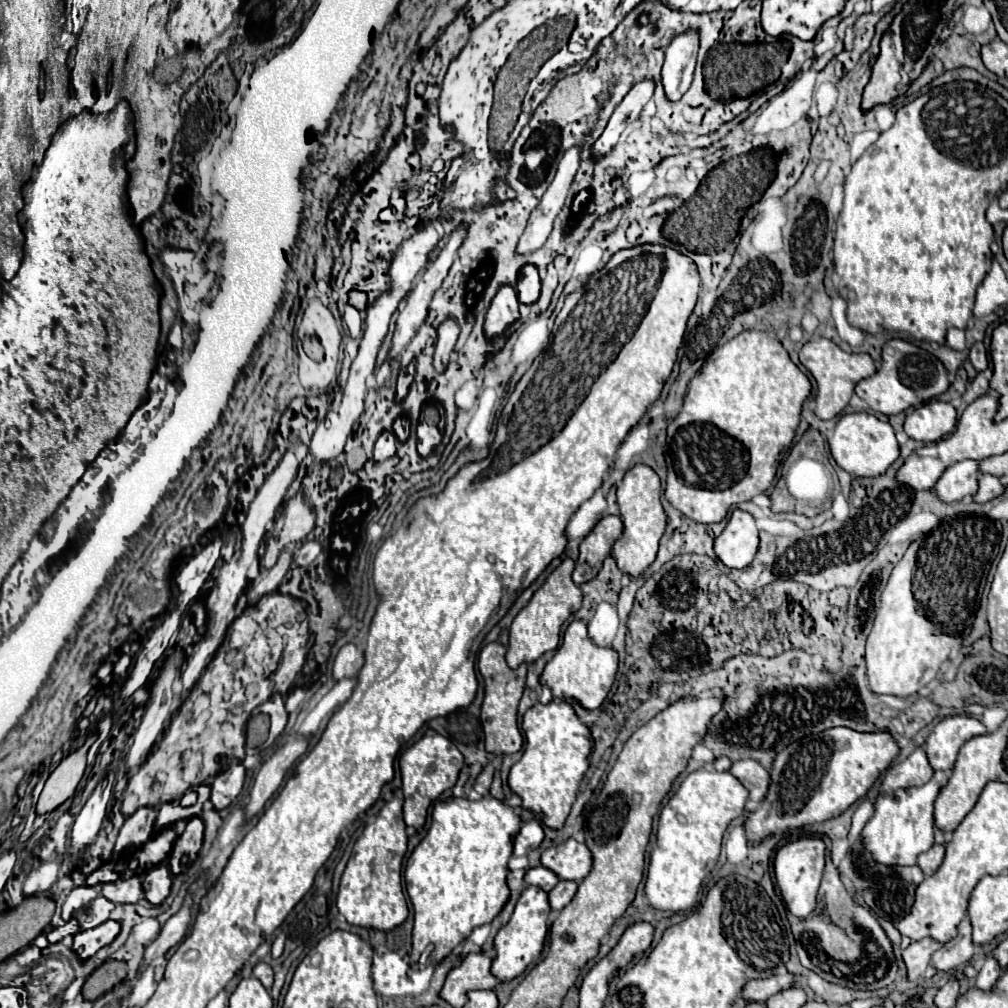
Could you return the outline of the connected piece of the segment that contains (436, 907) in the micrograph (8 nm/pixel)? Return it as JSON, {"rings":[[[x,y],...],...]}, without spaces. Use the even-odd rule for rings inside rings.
{"rings":[[[494,797],[434,803],[430,829],[408,857],[404,869],[406,891],[414,907],[412,963],[420,959],[420,953],[428,945],[434,945],[430,957],[442,961],[474,927],[490,923],[508,901],[508,859],[512,855],[512,841],[520,829],[520,817],[512,811],[512,807]]]}

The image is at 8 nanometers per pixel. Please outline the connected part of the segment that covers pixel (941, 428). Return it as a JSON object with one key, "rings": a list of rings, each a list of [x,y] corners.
{"rings":[[[926,401],[908,411],[904,431],[916,441],[938,441],[956,427],[956,409],[946,401]]]}

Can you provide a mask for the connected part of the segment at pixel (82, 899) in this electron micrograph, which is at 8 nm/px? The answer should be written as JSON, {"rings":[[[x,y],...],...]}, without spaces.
{"rings":[[[80,885],[80,887],[74,887],[74,889],[70,891],[70,895],[68,895],[68,899],[66,899],[64,905],[62,905],[62,919],[68,921],[68,919],[70,919],[72,915],[76,915],[78,911],[86,909],[88,903],[90,903],[94,897],[100,895],[100,893],[98,893],[100,887],[102,887],[102,885],[94,885],[94,887]]]}

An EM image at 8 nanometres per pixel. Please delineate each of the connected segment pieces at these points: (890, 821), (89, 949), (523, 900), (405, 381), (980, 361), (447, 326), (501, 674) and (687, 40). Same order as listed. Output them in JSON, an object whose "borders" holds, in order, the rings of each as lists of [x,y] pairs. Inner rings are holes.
{"borders":[[[[936,771],[932,779],[922,787],[898,789],[894,793],[880,795],[876,799],[874,817],[866,823],[862,835],[864,845],[874,859],[884,865],[916,865],[916,857],[934,845],[934,801],[946,787],[948,777],[944,771]]],[[[108,919],[104,923],[100,923],[98,927],[92,929],[84,929],[78,931],[74,935],[74,945],[72,949],[82,957],[82,959],[90,959],[98,949],[102,949],[104,945],[112,943],[112,939],[120,933],[120,923],[114,919]]],[[[526,887],[516,903],[516,909],[510,917],[510,921],[496,933],[494,937],[494,951],[496,957],[492,961],[492,975],[500,981],[512,981],[514,977],[518,977],[520,973],[524,973],[528,969],[530,963],[534,963],[544,947],[544,939],[546,939],[546,917],[550,913],[548,907],[548,895],[538,889],[538,887]]],[[[414,361],[408,365],[408,367],[404,367],[401,369],[397,382],[396,382],[396,402],[400,403],[406,397],[409,388],[414,381],[414,377],[412,376],[412,369],[414,369]]],[[[974,343],[970,347],[970,355],[968,355],[970,363],[974,365],[976,371],[984,371],[988,367],[988,355],[986,355],[986,349],[984,349],[984,343]]],[[[448,317],[438,327],[438,341],[436,341],[436,353],[434,353],[434,369],[438,373],[442,373],[442,369],[446,369],[448,357],[452,353],[452,347],[456,345],[458,333],[460,333],[460,327],[454,317]]],[[[488,643],[478,655],[478,669],[480,675],[484,677],[484,701],[482,701],[480,721],[486,737],[486,751],[494,755],[516,753],[522,747],[522,735],[516,723],[516,709],[524,691],[526,665],[520,665],[518,669],[510,669],[504,661],[504,653],[506,647],[502,643]]],[[[690,29],[676,35],[670,47],[666,49],[666,61],[662,67],[662,83],[666,89],[666,97],[670,101],[678,101],[684,95],[684,91],[688,91],[694,77],[698,49],[700,49],[698,29]]]]}

